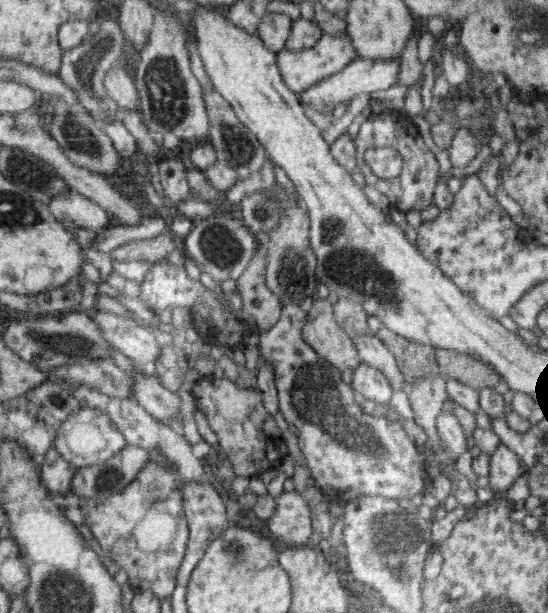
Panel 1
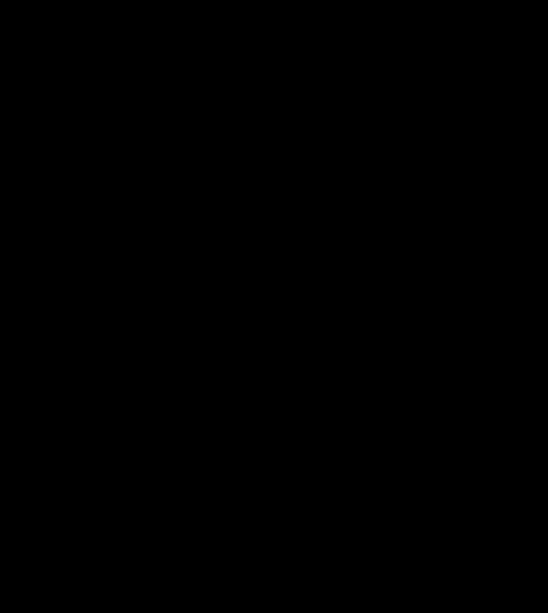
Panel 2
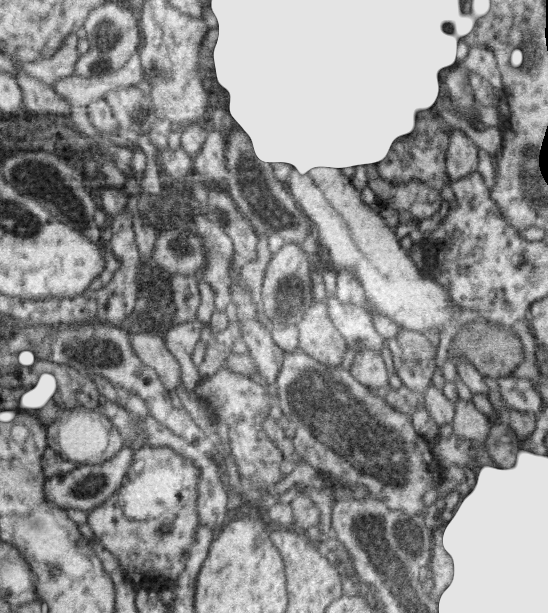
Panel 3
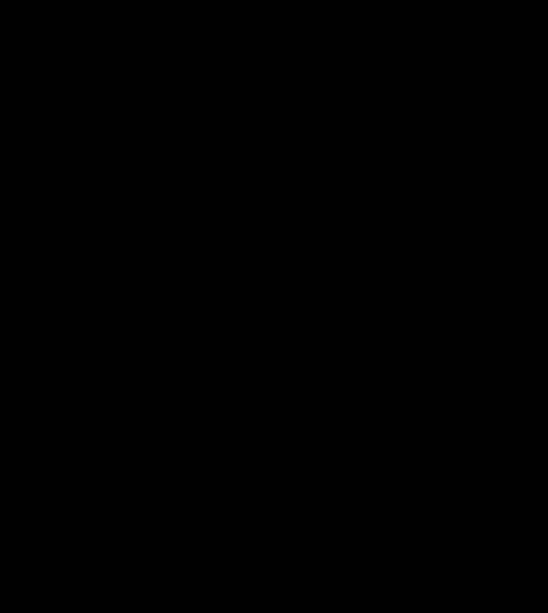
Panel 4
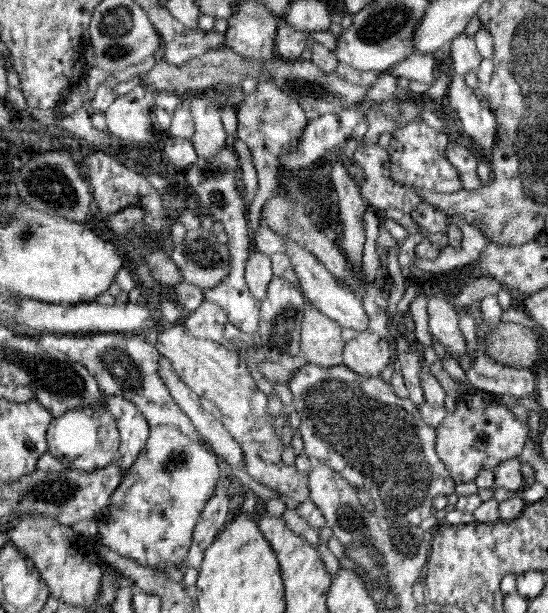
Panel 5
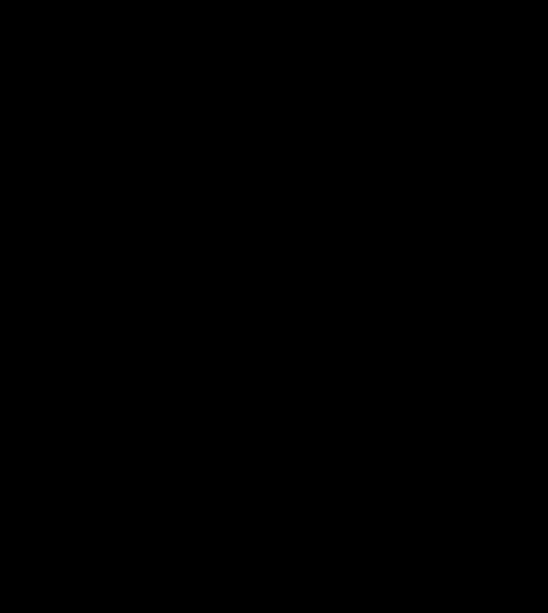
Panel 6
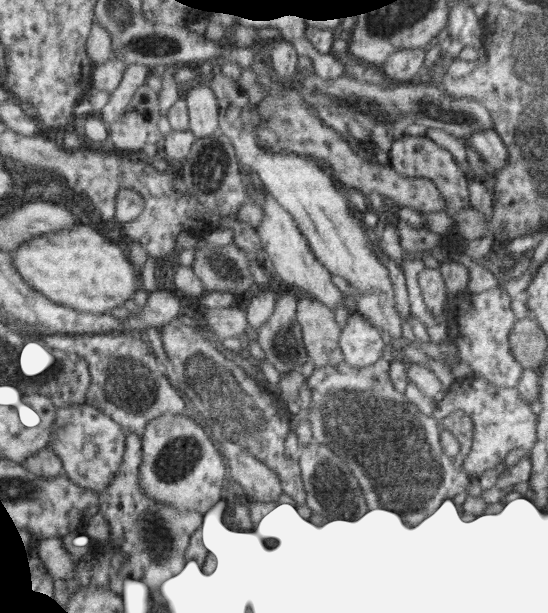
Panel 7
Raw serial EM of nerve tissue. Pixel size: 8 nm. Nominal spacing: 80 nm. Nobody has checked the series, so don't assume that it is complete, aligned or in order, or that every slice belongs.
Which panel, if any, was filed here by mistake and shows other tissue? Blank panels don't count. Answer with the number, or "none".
none

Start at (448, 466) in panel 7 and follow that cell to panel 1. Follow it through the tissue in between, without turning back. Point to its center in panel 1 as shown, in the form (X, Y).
(351, 455)

